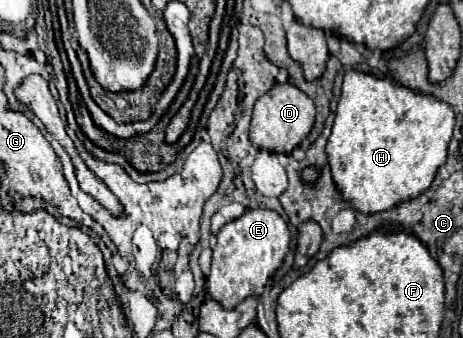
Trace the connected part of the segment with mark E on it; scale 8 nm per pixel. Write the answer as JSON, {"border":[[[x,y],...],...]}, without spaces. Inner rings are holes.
{"border":[[[247,209],[241,217],[225,223],[217,233],[207,293],[227,309],[233,309],[249,295],[261,295],[267,281],[283,263],[289,251],[289,239],[285,219],[271,209]]]}

